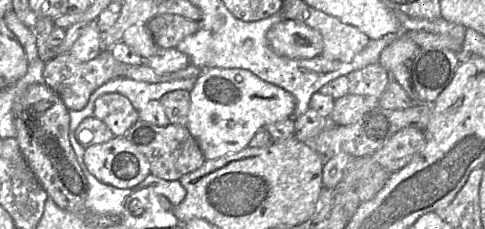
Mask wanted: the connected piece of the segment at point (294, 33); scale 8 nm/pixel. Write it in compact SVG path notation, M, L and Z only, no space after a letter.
M284 19L273 25L266 38L271 49L291 59L311 59L321 55L323 37L317 30L302 22Z

